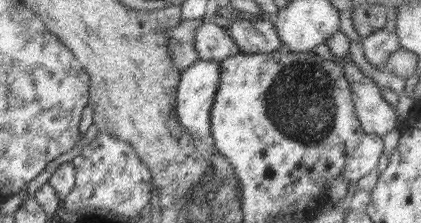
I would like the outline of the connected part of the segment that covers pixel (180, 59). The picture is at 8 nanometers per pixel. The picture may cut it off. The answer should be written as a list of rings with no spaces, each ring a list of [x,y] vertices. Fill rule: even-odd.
[[[206,18],[186,19],[176,27],[170,28],[165,35],[170,37],[170,58],[178,72],[184,72],[194,62],[200,60],[196,45],[194,45],[194,31]]]

